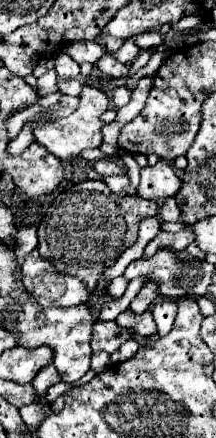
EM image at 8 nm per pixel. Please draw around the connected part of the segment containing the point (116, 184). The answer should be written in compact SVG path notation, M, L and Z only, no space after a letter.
M128 174L118 176L118 178L104 178L104 182L108 184L108 188L116 194L120 194L126 186L128 186L130 179Z

